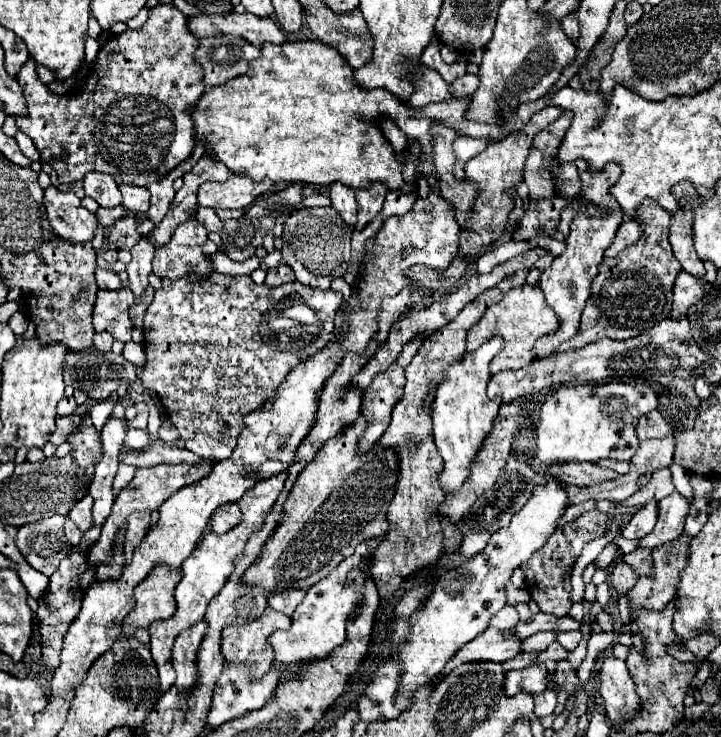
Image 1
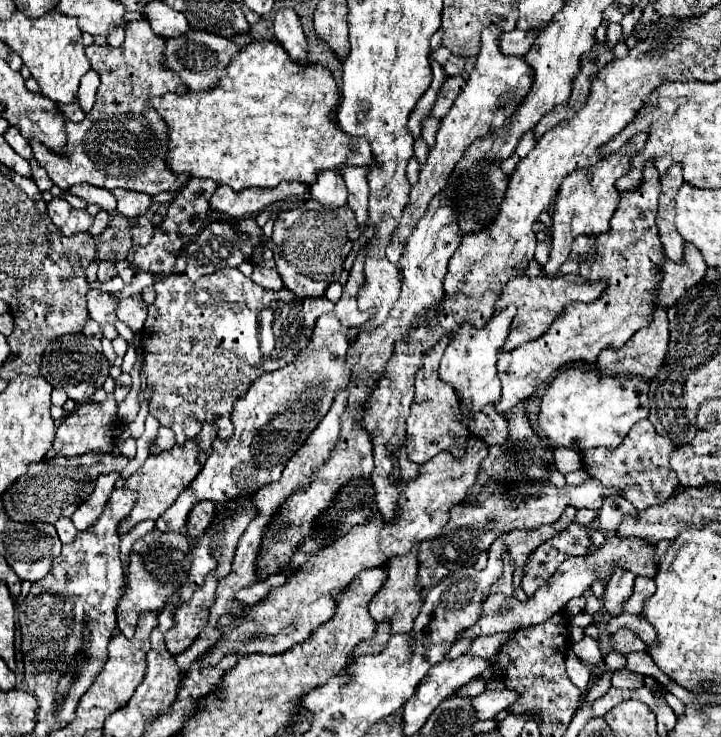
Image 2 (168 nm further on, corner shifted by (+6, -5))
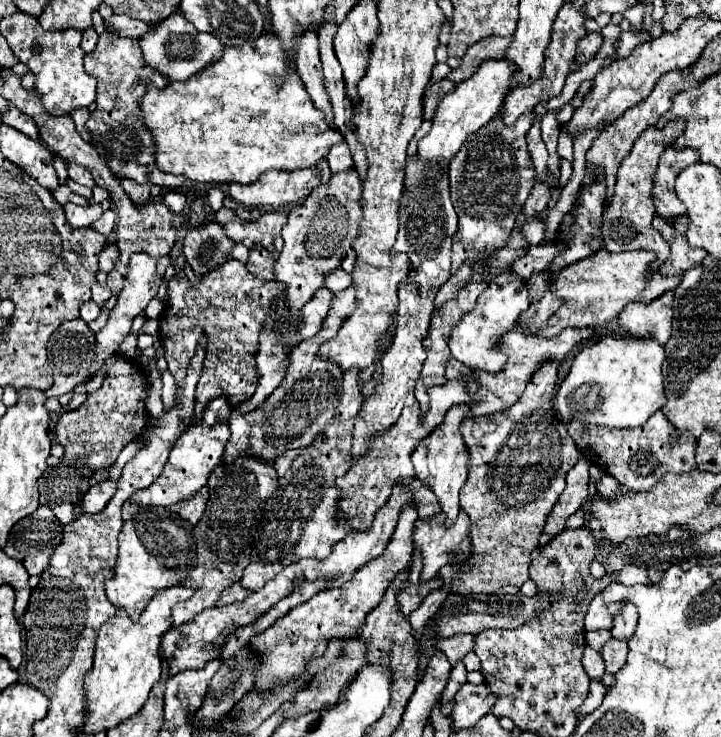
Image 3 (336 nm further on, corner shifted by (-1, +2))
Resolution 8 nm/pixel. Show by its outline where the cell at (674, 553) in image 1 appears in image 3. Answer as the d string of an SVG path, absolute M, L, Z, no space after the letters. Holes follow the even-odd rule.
M610 638L604 648L600 650L604 664L606 664L606 672L618 672L624 662L626 662L626 654L628 654L628 640L618 640L618 638Z

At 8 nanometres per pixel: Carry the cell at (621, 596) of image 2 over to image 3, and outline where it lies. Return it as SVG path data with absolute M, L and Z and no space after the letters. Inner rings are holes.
M624 600L620 602L620 612L614 616L614 626L612 626L612 636L624 640L630 638L636 630L636 622L638 622L638 608L634 602Z

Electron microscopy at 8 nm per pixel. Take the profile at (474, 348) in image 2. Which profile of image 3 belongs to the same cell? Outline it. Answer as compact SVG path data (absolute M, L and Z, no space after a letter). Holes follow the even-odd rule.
M502 274L496 282L490 282L484 294L480 294L476 308L464 314L458 326L454 326L448 342L452 356L472 370L484 370L490 374L502 372L506 366L506 354L500 350L500 340L506 332L518 328L518 318L528 306L530 302L528 292L524 290L524 280L516 274Z

